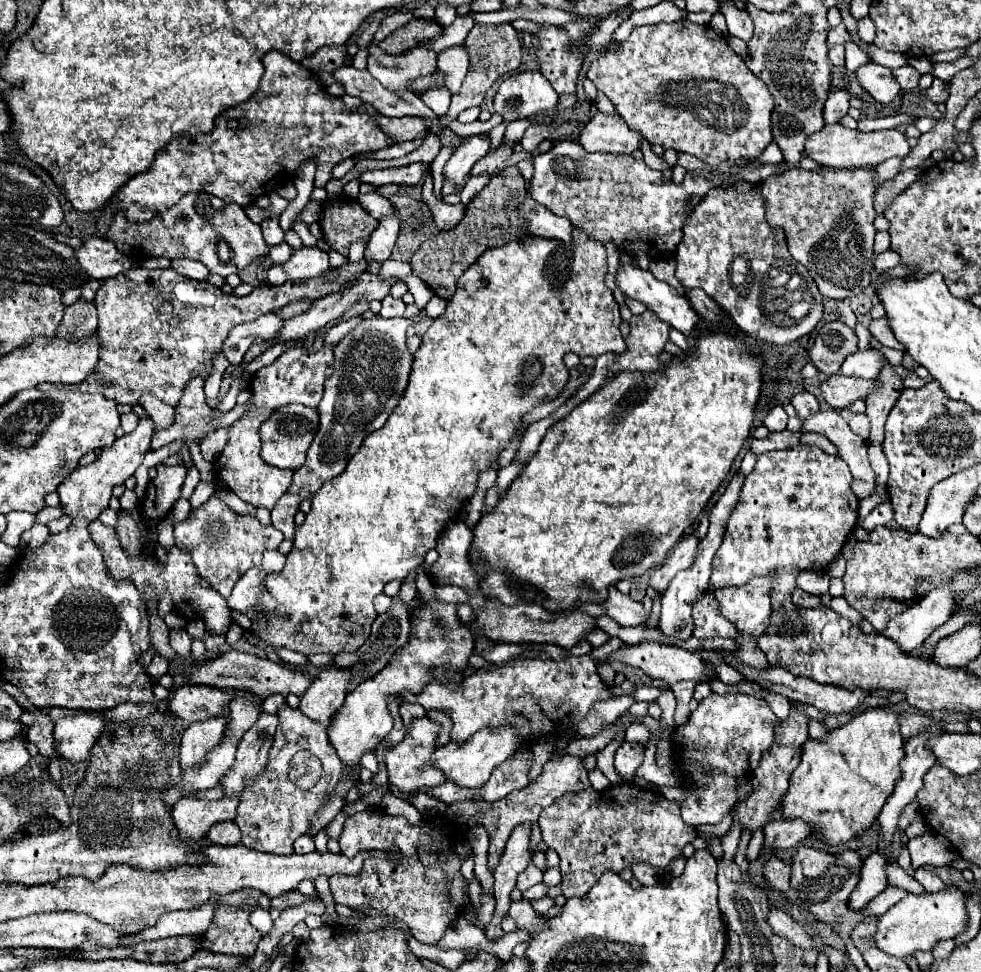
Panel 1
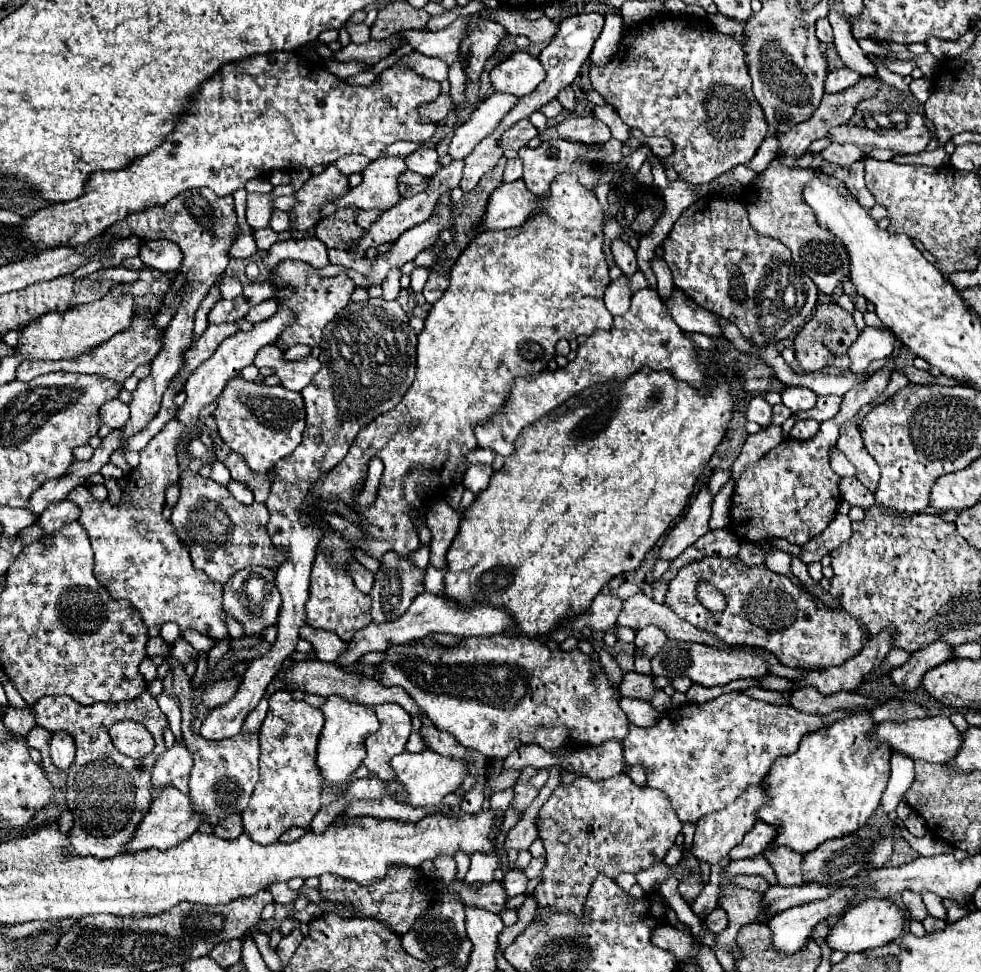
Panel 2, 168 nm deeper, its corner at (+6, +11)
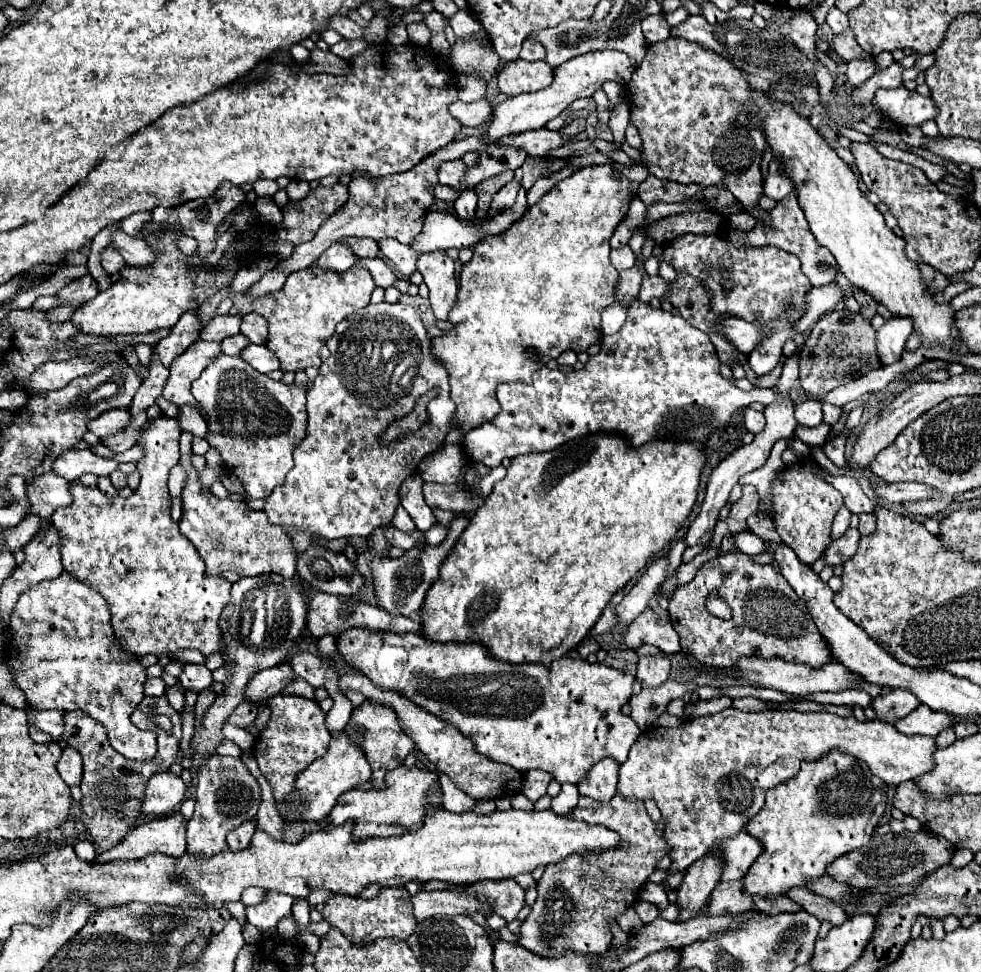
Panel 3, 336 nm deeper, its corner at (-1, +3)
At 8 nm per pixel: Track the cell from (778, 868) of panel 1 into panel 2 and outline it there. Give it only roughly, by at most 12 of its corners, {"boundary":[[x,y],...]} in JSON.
{"boundary":[[766,849],[778,885],[804,885],[802,855]]}

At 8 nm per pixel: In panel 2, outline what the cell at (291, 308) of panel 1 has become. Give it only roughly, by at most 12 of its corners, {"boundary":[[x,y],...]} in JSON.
{"boundary":[[274,299],[258,303],[244,319],[256,325],[270,319],[276,311]]}

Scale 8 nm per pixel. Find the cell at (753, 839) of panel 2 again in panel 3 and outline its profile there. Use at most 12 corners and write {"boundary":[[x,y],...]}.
{"boundary":[[747,831],[721,843],[723,881],[739,881],[761,855]]}

